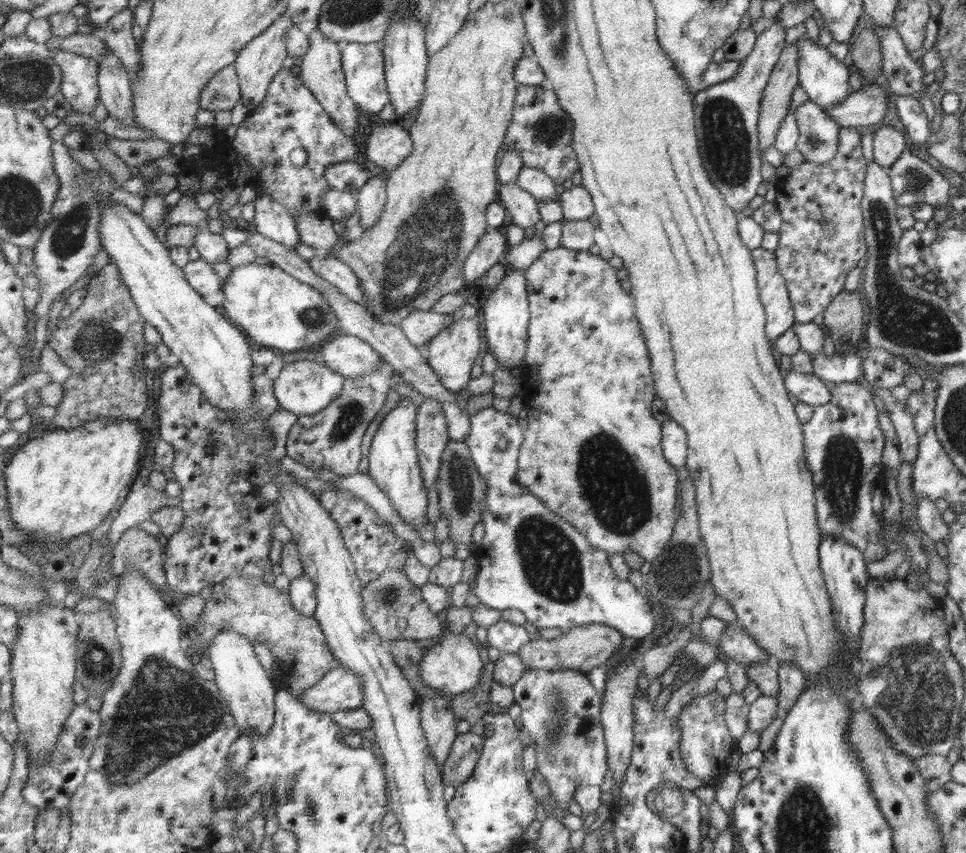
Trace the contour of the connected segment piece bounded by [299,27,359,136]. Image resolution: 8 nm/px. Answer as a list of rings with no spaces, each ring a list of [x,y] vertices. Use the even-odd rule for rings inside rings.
[[[316,27],[310,33],[310,47],[304,54],[303,61],[300,64],[300,76],[311,93],[315,94],[315,99],[325,107],[331,119],[337,123],[337,127],[347,136],[355,136],[359,128],[359,110],[358,105],[350,98],[347,84],[346,72],[343,70],[342,49],[338,42],[333,42],[328,36],[325,36],[320,28]]]

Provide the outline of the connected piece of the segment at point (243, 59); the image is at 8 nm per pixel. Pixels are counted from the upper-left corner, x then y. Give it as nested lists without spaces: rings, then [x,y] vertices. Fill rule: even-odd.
[[[283,15],[261,36],[255,37],[246,47],[243,47],[239,53],[234,65],[240,79],[241,95],[243,96],[241,102],[249,110],[249,113],[263,104],[263,100],[267,98],[275,76],[278,76],[278,72],[282,70],[283,62],[289,55],[285,44],[286,34],[295,24],[296,22],[289,15]]]

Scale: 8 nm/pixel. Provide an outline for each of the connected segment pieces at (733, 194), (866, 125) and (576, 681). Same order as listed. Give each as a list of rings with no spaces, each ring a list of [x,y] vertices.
[[[776,22],[768,23],[765,29],[756,36],[751,52],[740,62],[737,76],[718,84],[705,87],[695,93],[695,134],[701,165],[707,173],[709,182],[717,188],[724,198],[725,204],[737,216],[743,211],[756,194],[759,184],[764,182],[759,175],[762,154],[759,153],[758,117],[762,91],[767,85],[769,73],[777,62],[779,53],[783,50],[783,30]]]
[[[866,84],[847,98],[841,99],[837,106],[829,106],[825,113],[839,127],[869,132],[881,126],[886,115],[888,94],[891,94],[889,89],[886,91],[882,86]]]
[[[529,669],[513,685],[513,689],[514,703],[522,710],[518,719],[521,729],[525,732],[527,739],[536,745],[538,772],[547,780],[552,794],[565,810],[569,808],[569,800],[574,799],[575,788],[583,785],[601,786],[609,768],[608,746],[601,720],[601,696],[589,682],[585,671],[571,669],[556,671]]]

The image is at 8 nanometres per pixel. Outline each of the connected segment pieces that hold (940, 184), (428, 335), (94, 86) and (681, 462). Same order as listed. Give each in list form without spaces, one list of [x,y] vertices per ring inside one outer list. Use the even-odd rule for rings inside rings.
[[[908,148],[885,171],[897,205],[921,203],[939,209],[948,204],[949,183],[945,177],[913,156]]]
[[[415,310],[402,322],[401,328],[409,337],[409,340],[422,350],[432,338],[438,336],[441,331],[444,331],[452,322],[459,319],[460,314],[453,317],[448,314],[441,314],[433,310]]]
[[[53,50],[52,57],[63,70],[60,92],[71,110],[93,116],[97,100],[101,101],[98,60],[64,50]]]
[[[674,420],[662,423],[663,450],[667,460],[675,467],[686,466],[689,445],[687,431]]]

